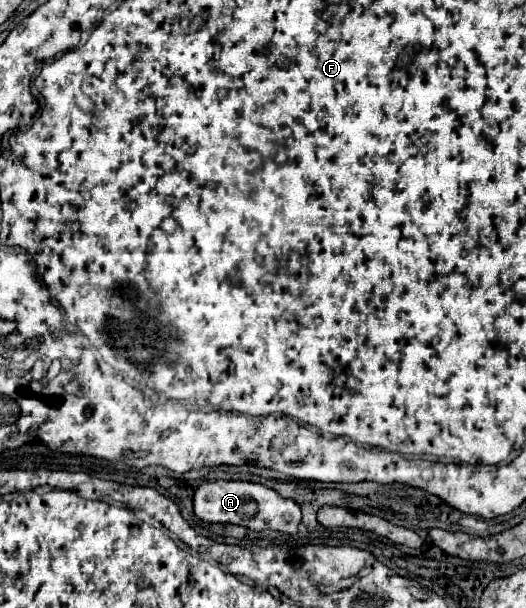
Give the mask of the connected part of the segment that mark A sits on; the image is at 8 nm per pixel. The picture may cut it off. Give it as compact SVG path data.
M206 480L194 492L194 512L200 520L206 522L240 524L250 530L278 530L284 534L294 534L300 524L300 506L292 498L284 498L276 490L256 482Z

